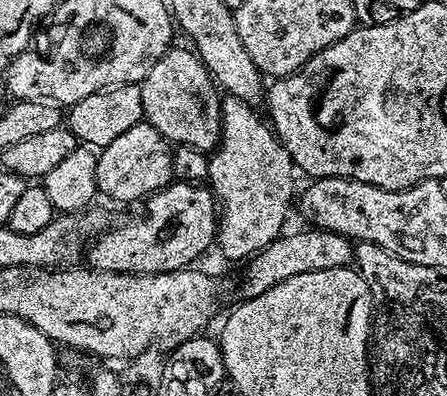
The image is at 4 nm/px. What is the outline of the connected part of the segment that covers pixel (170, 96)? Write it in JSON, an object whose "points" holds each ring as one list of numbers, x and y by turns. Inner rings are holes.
{"points":[[170,48,139,83,143,118,164,136,166,142,209,152,219,141,219,98,213,95,214,83,207,77,196,53,184,49]]}

